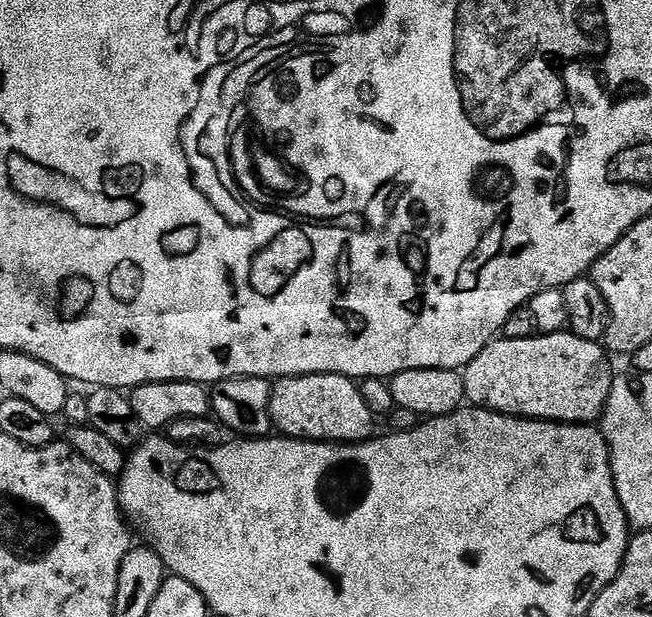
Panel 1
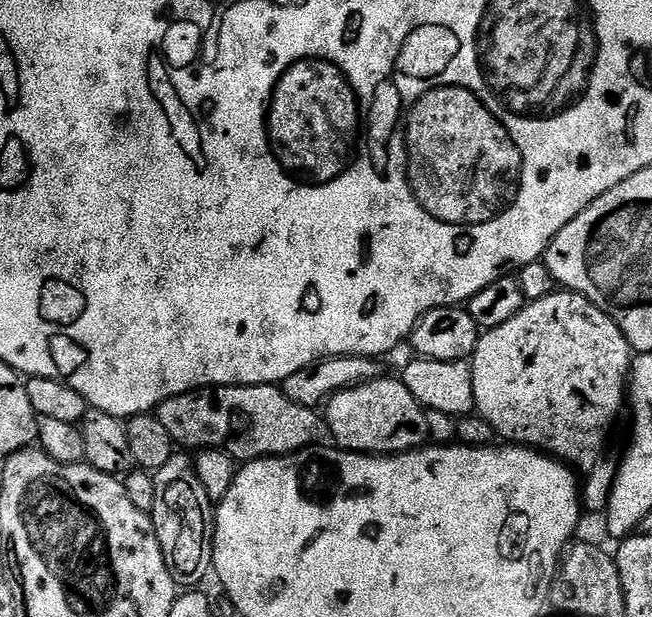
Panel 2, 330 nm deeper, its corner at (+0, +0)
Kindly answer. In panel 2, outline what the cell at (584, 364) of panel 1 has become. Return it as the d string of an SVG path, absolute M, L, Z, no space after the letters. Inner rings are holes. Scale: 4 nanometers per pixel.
M557 290L550 294L550 298L542 298L525 303L524 308L510 322L502 322L502 326L487 329L481 335L478 346L471 354L470 363L472 365L472 381L474 382L474 398L476 399L476 412L484 418L493 428L497 437L505 436L505 441L516 446L531 446L537 452L545 453L556 457L557 460L571 466L582 477L582 504L585 509L592 512L603 513L607 509L612 497L612 487L616 481L617 461L608 460L604 453L604 447L608 444L608 439L612 436L612 431L616 428L616 419L620 416L620 411L626 408L626 393L630 388L630 373L634 353L632 347L626 342L622 330L609 318L594 302L587 300L580 292L570 292L567 290Z

